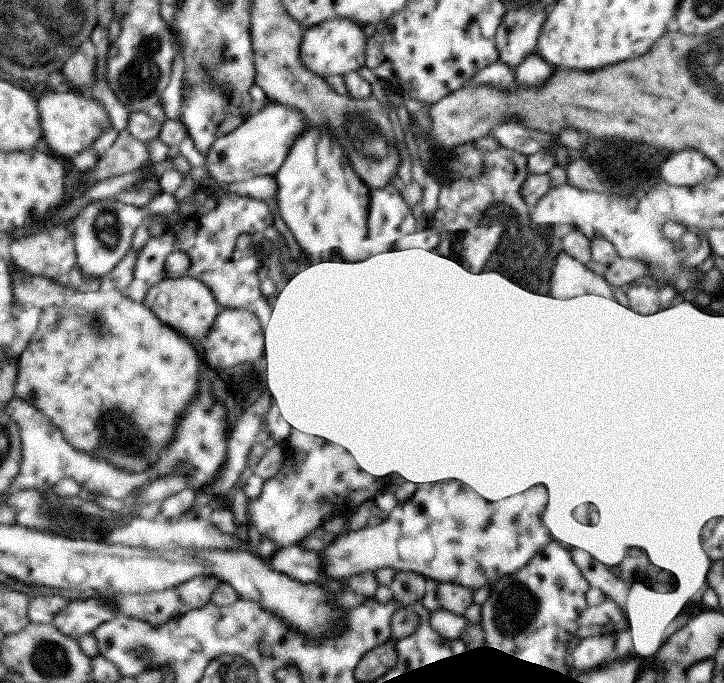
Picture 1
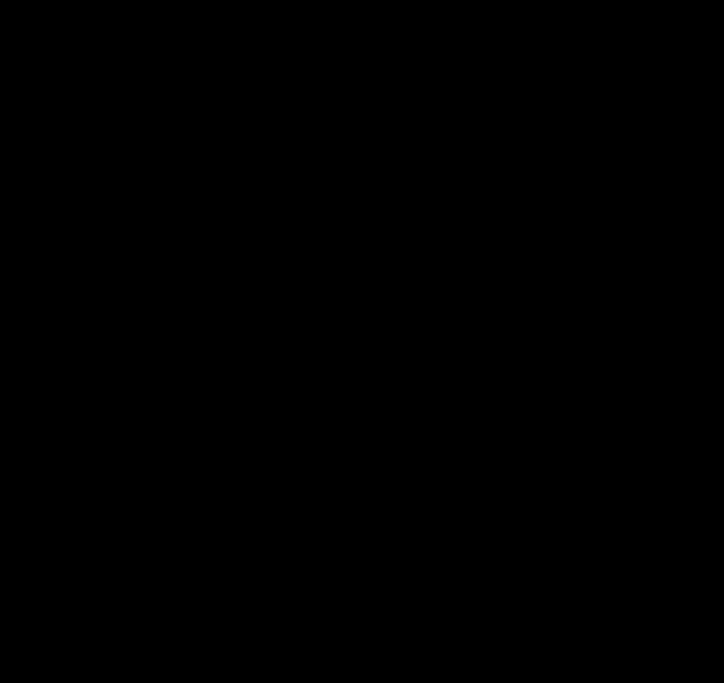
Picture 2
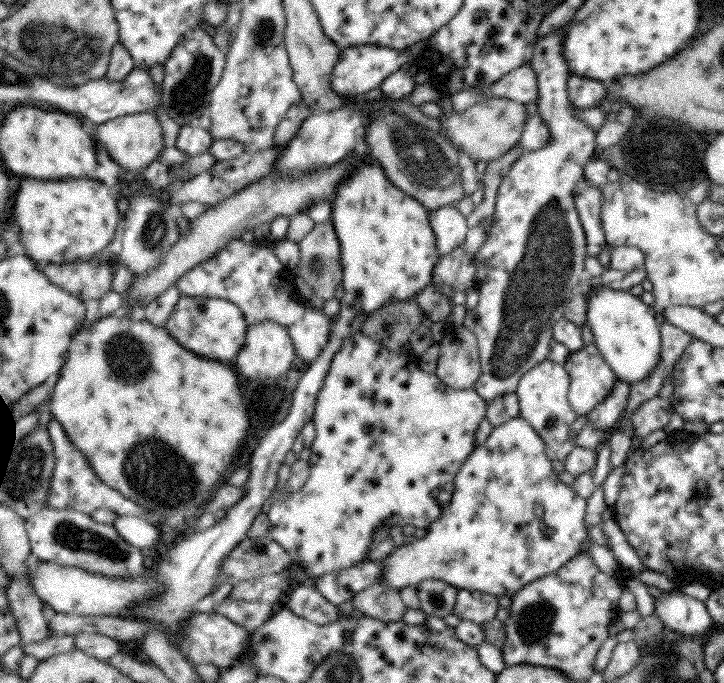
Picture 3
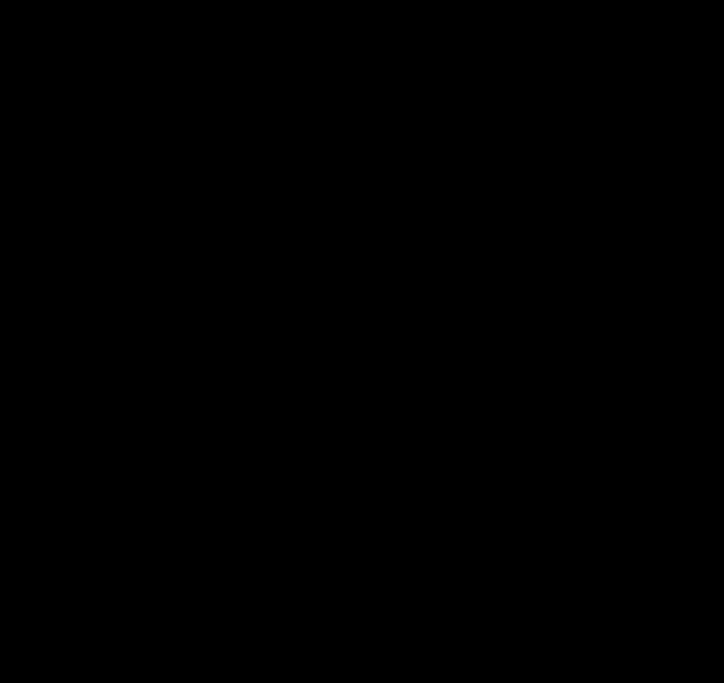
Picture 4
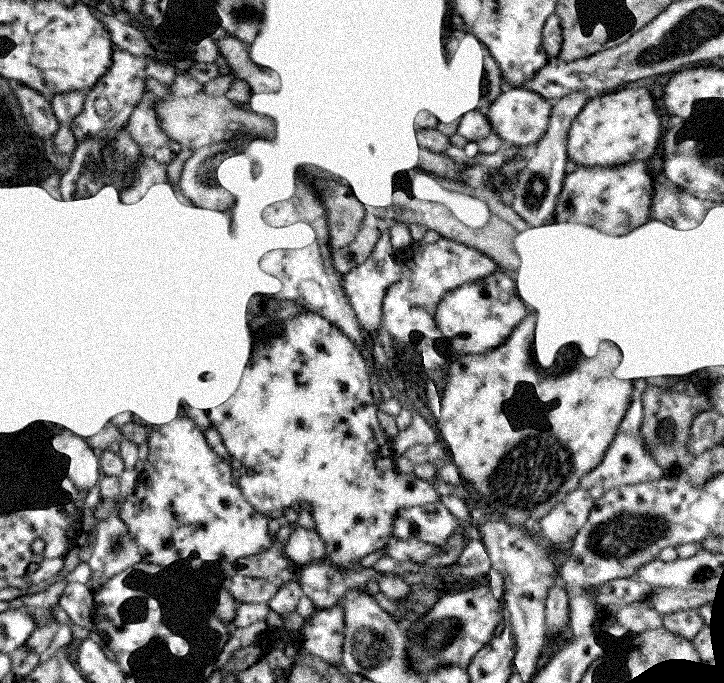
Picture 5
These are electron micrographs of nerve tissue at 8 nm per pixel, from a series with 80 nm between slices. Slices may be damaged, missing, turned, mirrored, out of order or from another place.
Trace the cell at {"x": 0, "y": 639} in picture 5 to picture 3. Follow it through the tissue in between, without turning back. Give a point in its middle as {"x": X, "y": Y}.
{"x": 686, "y": 616}

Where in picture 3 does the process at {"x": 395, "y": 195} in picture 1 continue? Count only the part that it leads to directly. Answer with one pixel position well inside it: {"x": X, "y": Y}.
{"x": 453, "y": 228}

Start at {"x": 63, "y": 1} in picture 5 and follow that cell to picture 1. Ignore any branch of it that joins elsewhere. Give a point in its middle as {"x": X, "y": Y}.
{"x": 617, "y": 13}

